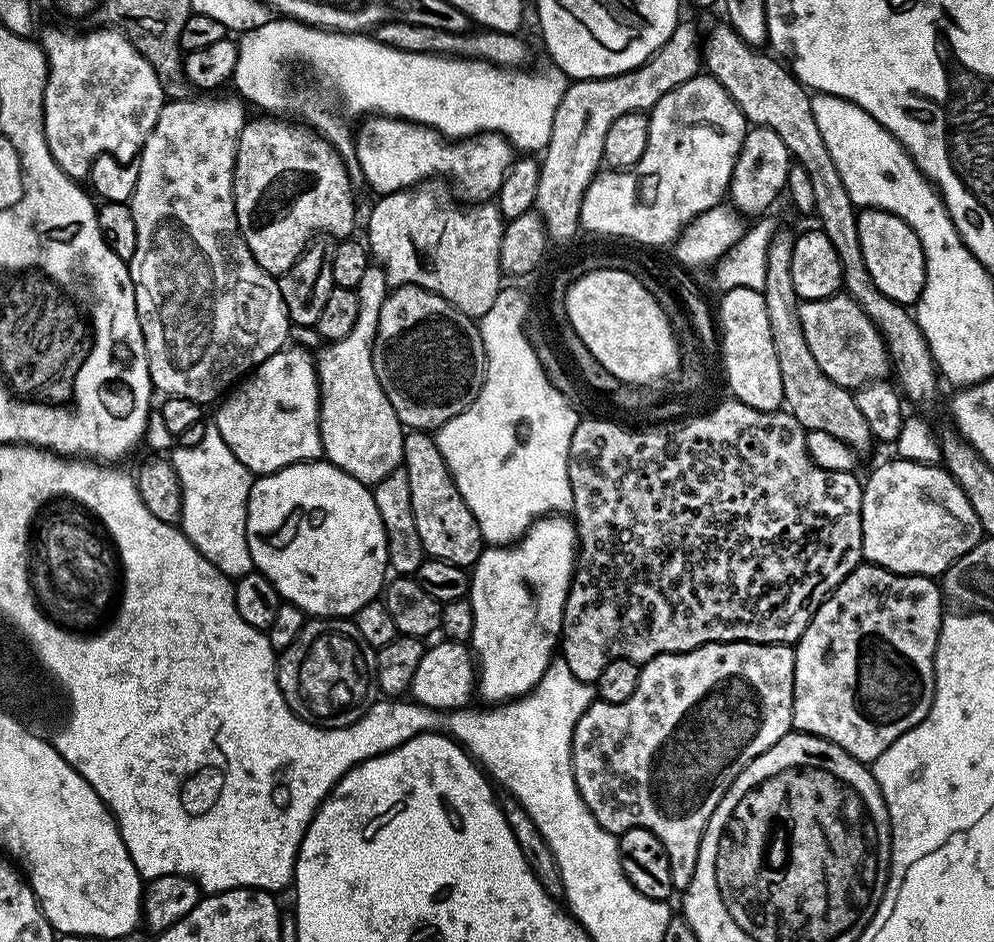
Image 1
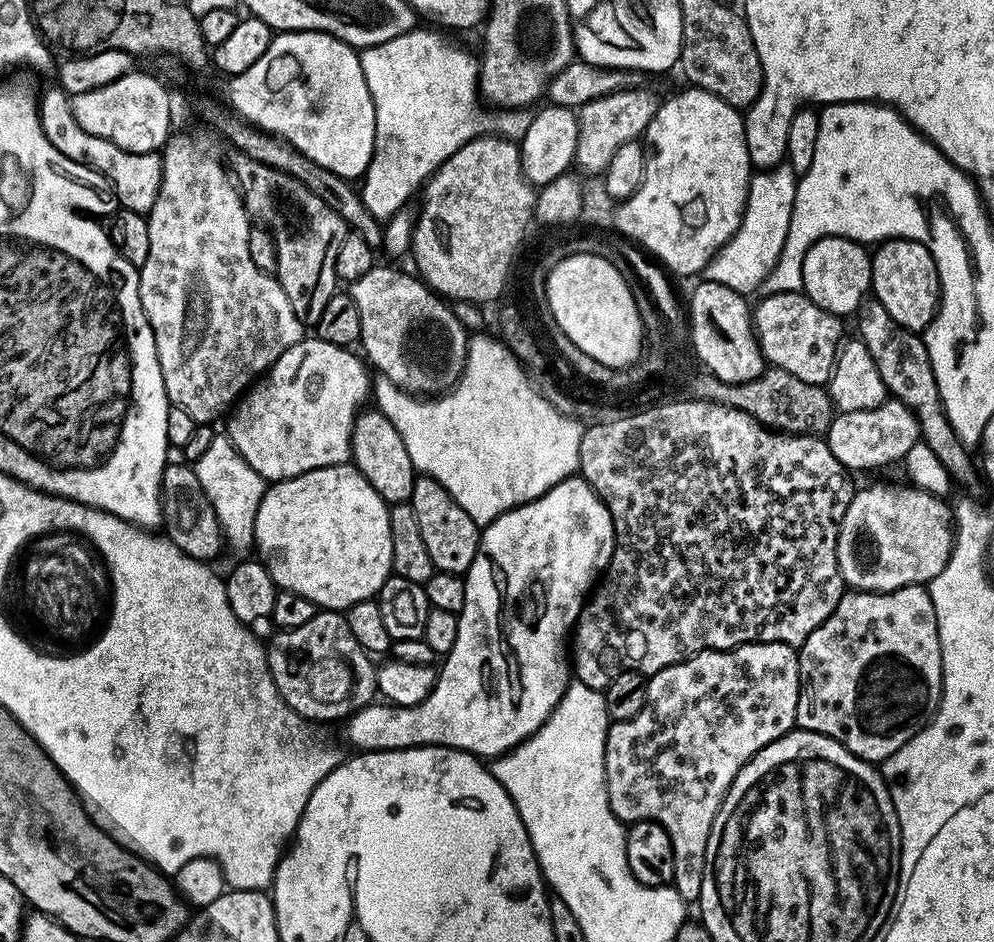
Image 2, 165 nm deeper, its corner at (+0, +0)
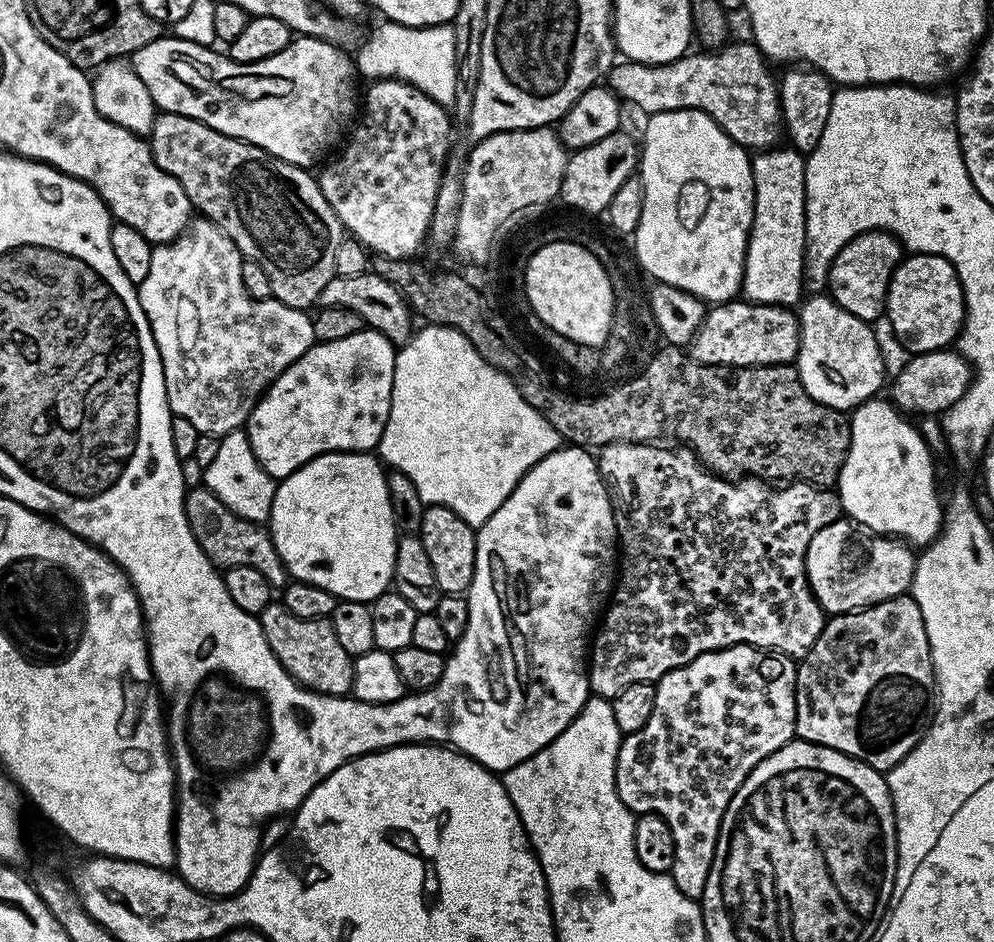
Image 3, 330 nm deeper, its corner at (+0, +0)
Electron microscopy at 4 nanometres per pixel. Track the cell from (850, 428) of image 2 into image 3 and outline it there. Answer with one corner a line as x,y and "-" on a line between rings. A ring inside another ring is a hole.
951,347
939,348
937,352
917,352
904,364
904,369
892,384
890,400
901,413
917,412
920,416
936,416
947,412
962,394
972,385
974,375
971,364
965,356

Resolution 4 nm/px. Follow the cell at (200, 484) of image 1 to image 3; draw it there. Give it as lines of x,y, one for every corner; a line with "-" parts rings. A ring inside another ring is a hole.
243,429
221,437
217,457
203,471
202,480
205,487
240,517
256,523
265,523
271,517
277,483
254,458
248,435

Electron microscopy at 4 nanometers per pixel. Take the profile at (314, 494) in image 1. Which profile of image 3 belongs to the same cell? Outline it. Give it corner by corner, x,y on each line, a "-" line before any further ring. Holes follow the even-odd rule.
323,452
318,458
306,462
298,470
290,473
286,479
279,481
273,495
273,506
270,517
272,541
286,566
289,577
302,582
310,582
314,586
322,586
322,590
330,590
337,600
362,600
371,602
377,600
383,592
389,591
394,580
394,558
396,557
396,541
398,529
396,515
388,493
388,476
383,463
375,455
366,452

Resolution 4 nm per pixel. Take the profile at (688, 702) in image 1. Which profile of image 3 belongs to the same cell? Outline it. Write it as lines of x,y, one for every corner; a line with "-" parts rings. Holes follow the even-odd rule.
736,644
733,648
720,648
716,652
707,652
694,658
686,666
675,668
665,674
660,680
655,681
656,693
654,694
654,711
642,730
627,733
620,741
618,758
616,759
616,789
618,798
634,814
652,812
660,816
670,826
676,843
676,857
670,873
672,880
690,899
699,901
706,890
706,878
710,878
710,866
714,862
714,850
718,842
718,834
722,826
724,812
730,806
730,798
742,786
742,782
770,754
774,754
789,740
796,736
796,669
797,661
784,652
777,652
766,648
753,648
751,644

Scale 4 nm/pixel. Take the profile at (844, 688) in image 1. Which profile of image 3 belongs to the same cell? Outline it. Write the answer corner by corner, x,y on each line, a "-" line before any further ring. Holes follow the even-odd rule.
905,594
902,596
895,596
893,600
884,600
881,604
872,604
868,608
857,608
854,612
841,612
833,615
831,619
825,623
822,634
818,634
818,638
814,642
814,646
807,654
804,655
804,657
802,657
796,669
796,736
801,740
809,740
811,744
821,744
827,748
838,750
847,756
853,756
855,760
866,762
874,770
878,770
879,772
886,774
894,766
898,766
898,762
902,762
902,758
906,758
906,754
910,754
910,750
914,750
916,743
924,737
925,732
928,730
928,725
932,723
934,705
937,703
937,700
936,673
932,670
932,647
930,646
928,635
926,634
926,622
922,622
922,610
918,610
918,602
912,599
911,595

